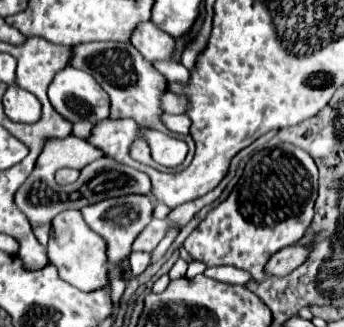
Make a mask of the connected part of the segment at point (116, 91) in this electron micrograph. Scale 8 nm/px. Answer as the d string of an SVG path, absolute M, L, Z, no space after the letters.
M88 42L74 46L74 56L70 66L76 66L96 78L96 82L110 96L110 118L134 118L138 124L146 128L154 128L170 134L166 124L162 122L162 94L168 90L168 80L146 62L130 42Z

